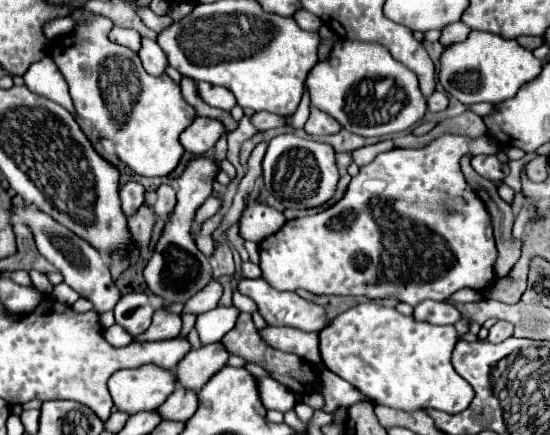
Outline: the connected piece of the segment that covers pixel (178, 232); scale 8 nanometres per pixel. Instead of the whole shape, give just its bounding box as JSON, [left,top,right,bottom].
[143,157,219,303]

